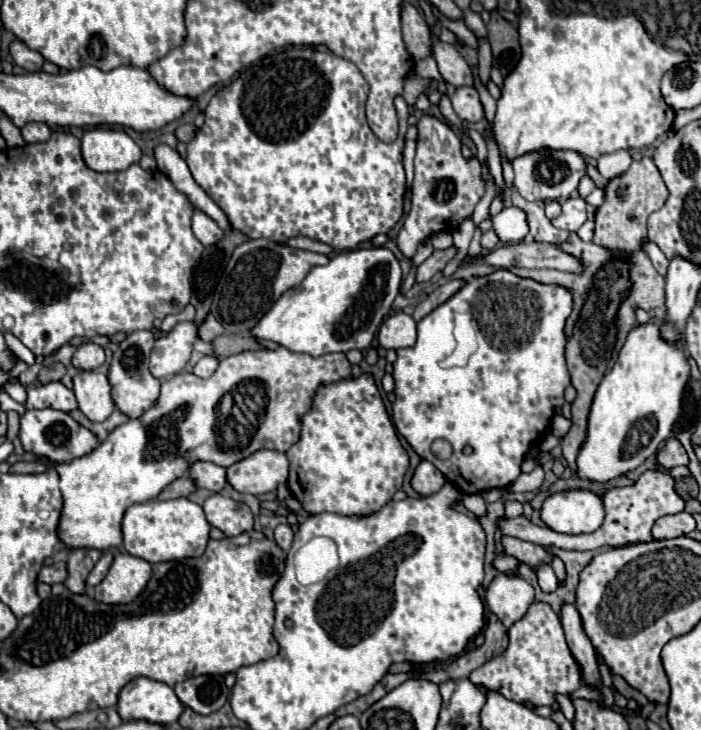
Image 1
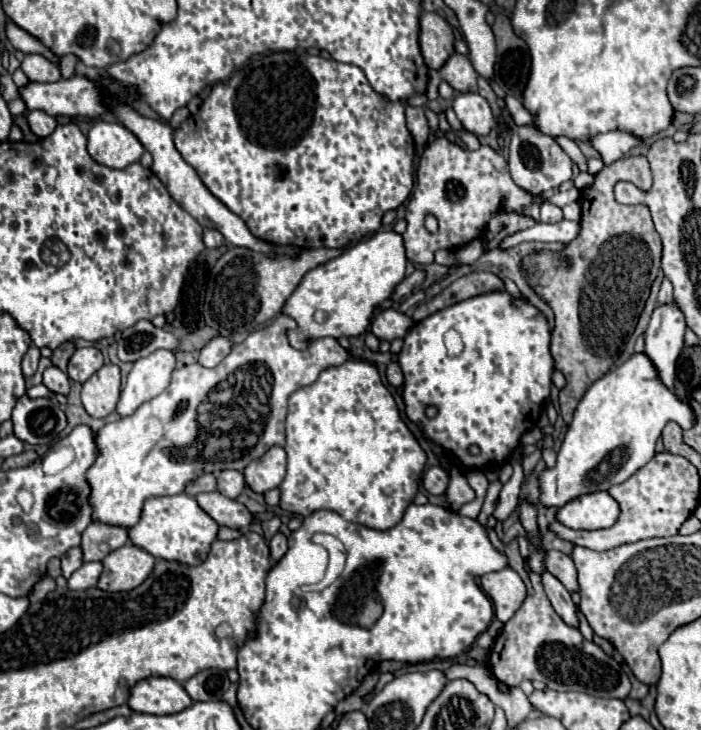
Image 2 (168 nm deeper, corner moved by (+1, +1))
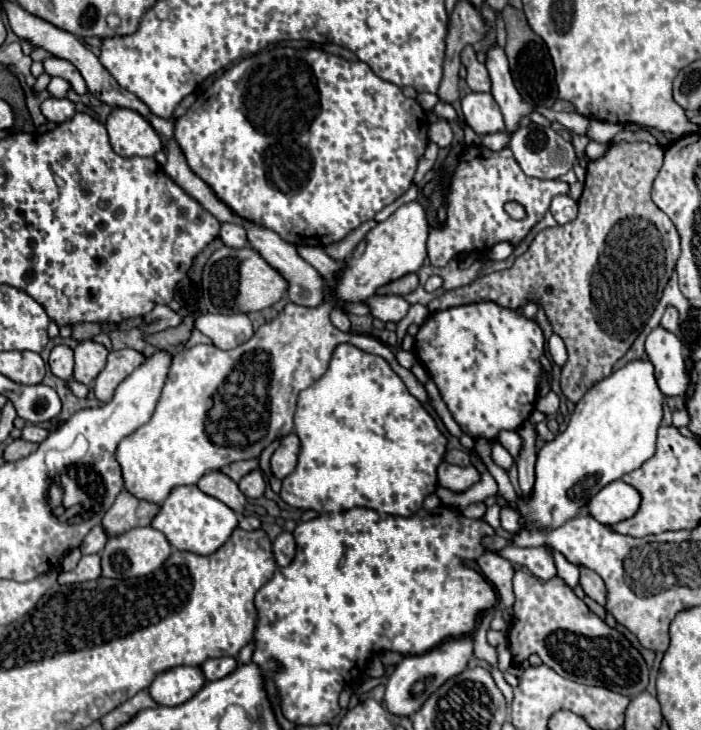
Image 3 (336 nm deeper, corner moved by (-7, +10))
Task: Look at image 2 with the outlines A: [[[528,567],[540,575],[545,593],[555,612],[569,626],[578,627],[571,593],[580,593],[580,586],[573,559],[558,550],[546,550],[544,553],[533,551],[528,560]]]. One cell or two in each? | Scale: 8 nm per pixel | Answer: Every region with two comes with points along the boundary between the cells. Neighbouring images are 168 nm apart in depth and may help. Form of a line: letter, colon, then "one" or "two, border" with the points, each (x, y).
A: two, border (539, 574), (546, 569), (570, 593)

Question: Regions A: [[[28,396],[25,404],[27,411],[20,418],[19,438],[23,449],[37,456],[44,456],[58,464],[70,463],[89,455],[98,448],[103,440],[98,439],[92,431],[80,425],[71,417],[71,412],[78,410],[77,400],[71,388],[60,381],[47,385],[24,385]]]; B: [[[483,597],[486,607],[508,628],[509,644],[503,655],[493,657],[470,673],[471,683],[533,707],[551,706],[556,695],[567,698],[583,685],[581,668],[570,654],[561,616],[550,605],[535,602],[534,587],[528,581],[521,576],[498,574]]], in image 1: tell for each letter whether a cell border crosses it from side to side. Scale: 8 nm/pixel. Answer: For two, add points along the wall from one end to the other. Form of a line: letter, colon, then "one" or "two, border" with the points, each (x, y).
A: two, border (27, 411), (50, 407), (70, 414)
B: two, border (535, 602), (523, 615), (508, 629)

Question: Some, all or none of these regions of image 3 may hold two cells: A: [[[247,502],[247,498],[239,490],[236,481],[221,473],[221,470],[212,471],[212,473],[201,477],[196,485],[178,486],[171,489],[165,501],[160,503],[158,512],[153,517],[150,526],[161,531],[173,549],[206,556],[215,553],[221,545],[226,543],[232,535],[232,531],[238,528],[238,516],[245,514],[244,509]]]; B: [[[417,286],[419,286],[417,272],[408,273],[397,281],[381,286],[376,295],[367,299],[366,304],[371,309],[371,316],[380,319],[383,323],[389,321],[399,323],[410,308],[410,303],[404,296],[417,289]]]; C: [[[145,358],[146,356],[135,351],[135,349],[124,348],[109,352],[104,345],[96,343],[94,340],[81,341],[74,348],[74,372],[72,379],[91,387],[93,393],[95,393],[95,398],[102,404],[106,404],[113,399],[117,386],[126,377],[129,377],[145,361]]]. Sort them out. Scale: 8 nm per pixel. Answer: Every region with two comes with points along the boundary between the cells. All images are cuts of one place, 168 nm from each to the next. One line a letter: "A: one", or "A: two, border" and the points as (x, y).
A: two, border (196, 485), (203, 492), (224, 502), (237, 516)
B: two, border (376, 294), (398, 294), (403, 297)
C: two, border (110, 352), (107, 355), (104, 366), (94, 378), (91, 386)

